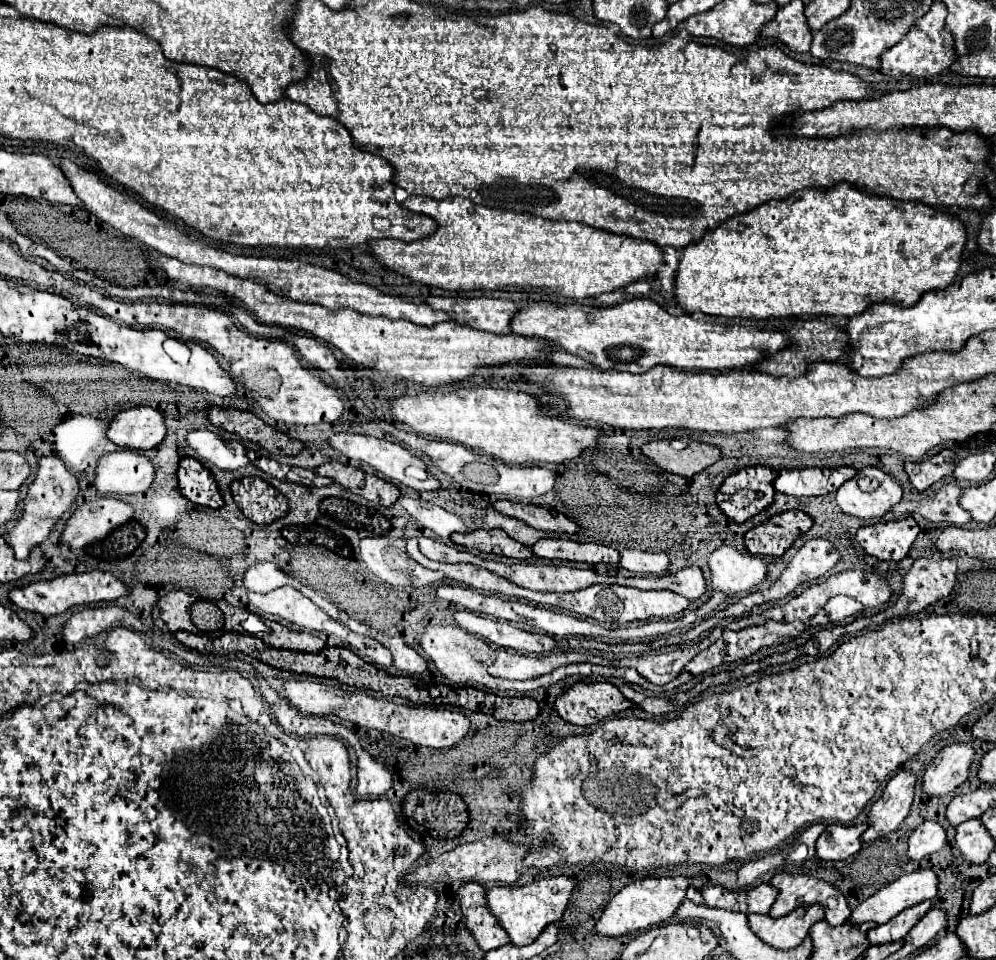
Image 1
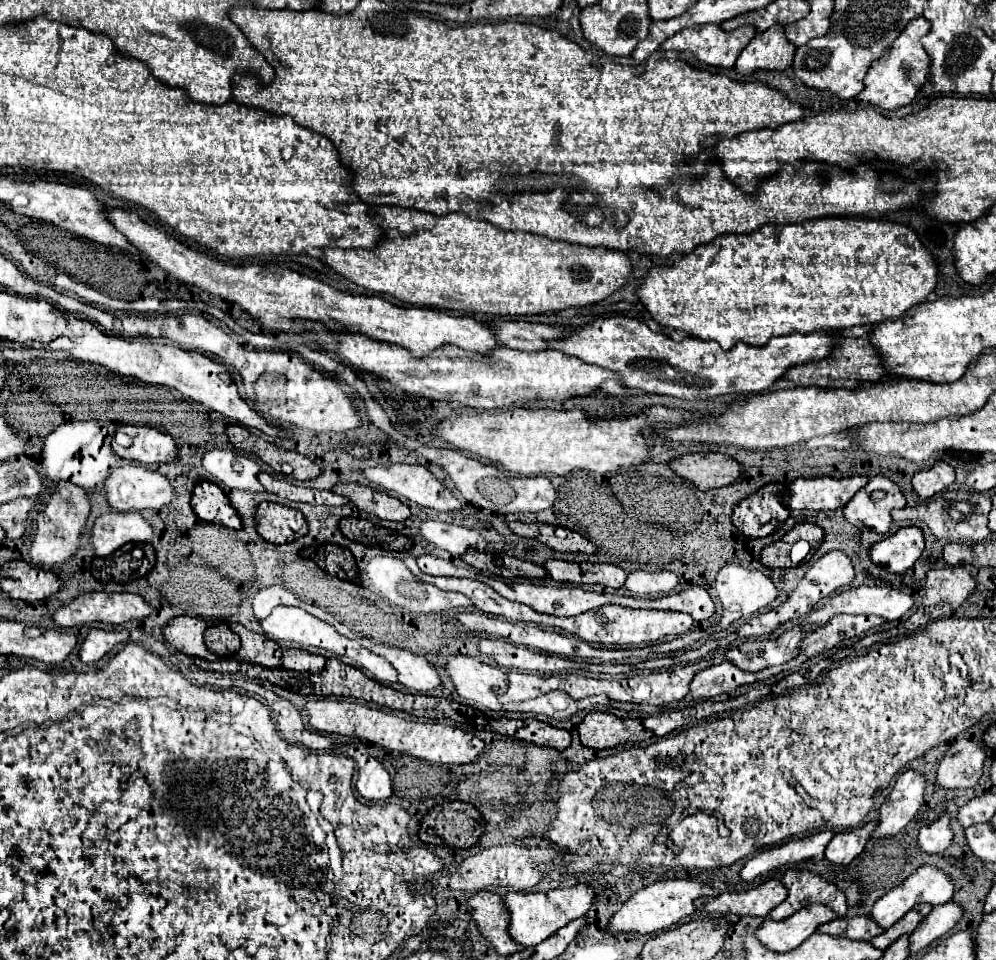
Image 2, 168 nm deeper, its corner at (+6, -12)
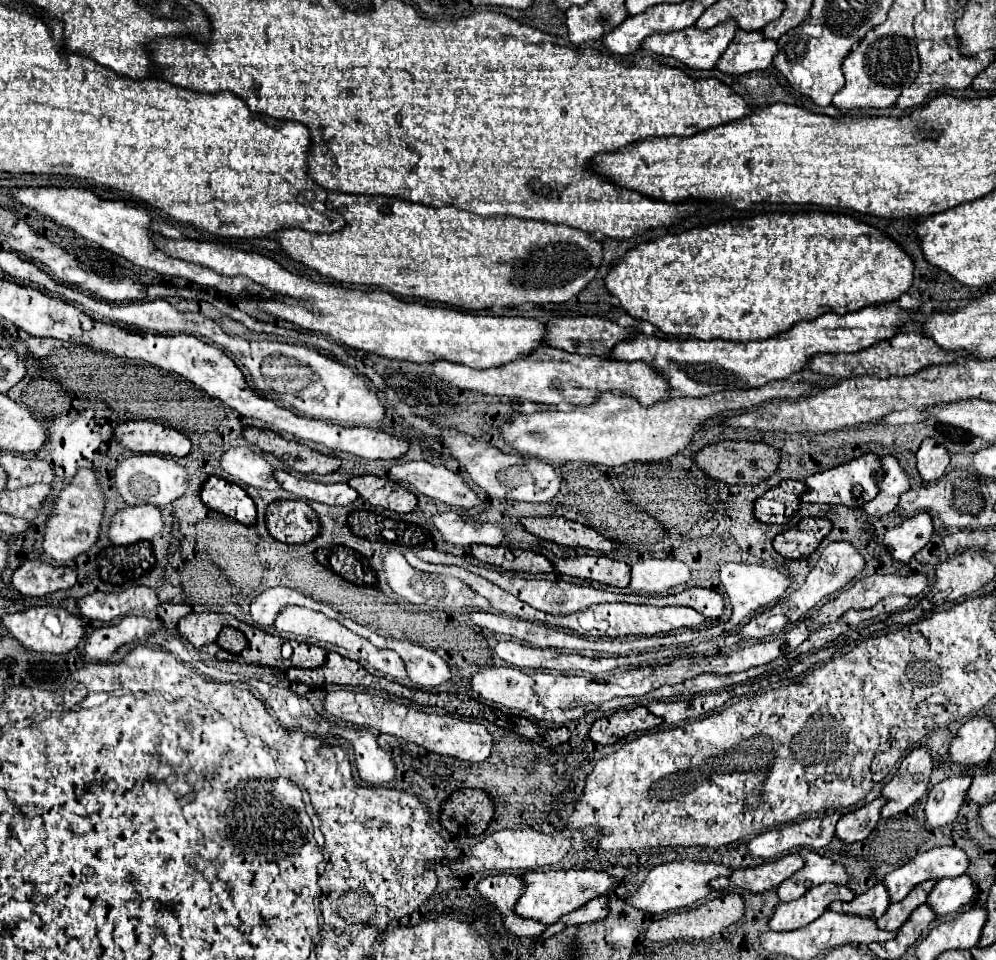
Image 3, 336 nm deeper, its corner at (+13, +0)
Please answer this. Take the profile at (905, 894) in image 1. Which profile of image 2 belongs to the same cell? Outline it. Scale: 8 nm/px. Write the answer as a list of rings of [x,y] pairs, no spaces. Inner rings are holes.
[[[922,865],[918,867],[902,885],[890,889],[882,899],[878,899],[874,903],[874,909],[872,909],[872,919],[876,919],[876,923],[882,927],[882,929],[890,929],[900,917],[904,917],[914,905],[918,903],[930,903],[930,905],[942,905],[946,901],[950,901],[954,897],[954,881],[948,873],[944,873],[942,869],[938,867],[930,867],[930,865]]]

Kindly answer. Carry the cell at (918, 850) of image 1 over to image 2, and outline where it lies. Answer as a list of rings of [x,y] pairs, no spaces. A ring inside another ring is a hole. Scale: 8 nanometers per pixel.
[[[942,813],[942,817],[930,825],[924,825],[918,835],[918,843],[926,853],[942,853],[952,843],[952,829],[950,829],[950,817]]]

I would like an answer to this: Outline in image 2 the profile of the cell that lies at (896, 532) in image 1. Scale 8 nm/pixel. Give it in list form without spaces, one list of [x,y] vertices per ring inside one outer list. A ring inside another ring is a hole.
[[[904,527],[896,535],[878,541],[870,549],[870,559],[884,565],[890,573],[908,571],[924,551],[924,535],[920,527]]]

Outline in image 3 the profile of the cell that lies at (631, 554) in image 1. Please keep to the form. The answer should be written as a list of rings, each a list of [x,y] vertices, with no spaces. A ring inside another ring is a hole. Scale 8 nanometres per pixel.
[[[647,559],[631,567],[629,589],[639,595],[667,595],[673,587],[685,585],[691,573],[677,559]]]

